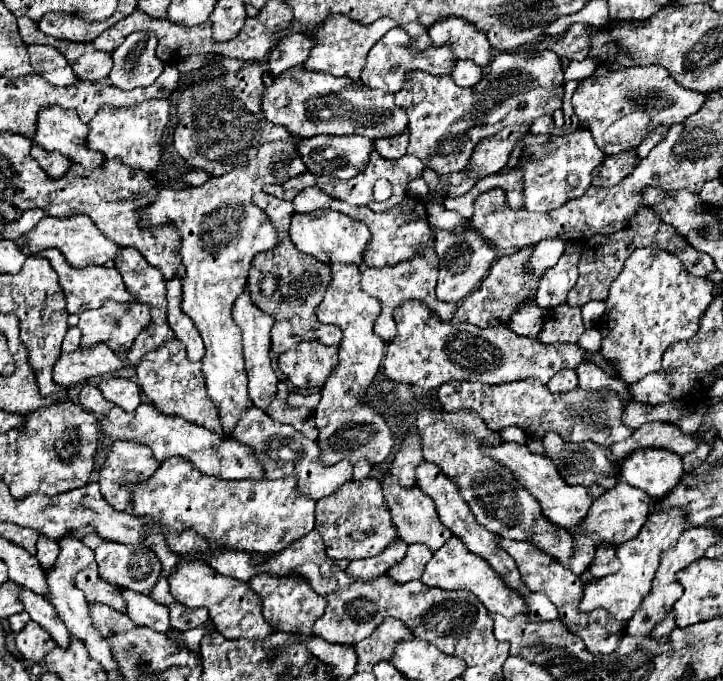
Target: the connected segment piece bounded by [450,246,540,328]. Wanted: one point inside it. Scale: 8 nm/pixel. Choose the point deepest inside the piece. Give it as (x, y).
(508, 283)

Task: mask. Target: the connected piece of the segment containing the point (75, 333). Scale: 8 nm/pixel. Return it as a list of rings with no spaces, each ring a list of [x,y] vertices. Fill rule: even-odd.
[[[72,326],[72,328],[68,328],[68,332],[66,332],[62,350],[64,350],[64,352],[72,352],[72,350],[76,350],[76,348],[80,348],[80,328]]]

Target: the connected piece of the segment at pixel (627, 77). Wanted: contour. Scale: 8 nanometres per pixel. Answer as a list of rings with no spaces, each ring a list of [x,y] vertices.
[[[602,64],[592,76],[580,80],[572,96],[572,106],[578,120],[588,126],[594,142],[608,156],[636,148],[656,126],[678,124],[698,112],[704,102],[706,96],[678,86],[662,66],[632,66],[612,70],[608,64]]]

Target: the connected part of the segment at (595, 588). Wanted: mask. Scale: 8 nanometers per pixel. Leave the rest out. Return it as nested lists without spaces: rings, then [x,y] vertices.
[[[672,508],[670,512],[652,514],[634,540],[628,540],[628,542],[616,546],[616,552],[620,552],[620,556],[622,556],[622,568],[618,570],[618,574],[612,574],[612,576],[606,576],[606,578],[586,584],[584,596],[580,600],[580,610],[590,612],[594,608],[604,608],[612,620],[628,622],[630,616],[642,604],[642,600],[650,594],[652,578],[660,564],[660,554],[664,550],[672,548],[676,544],[678,536],[686,528],[688,528],[688,524],[684,522],[684,512],[680,512],[678,508]]]

